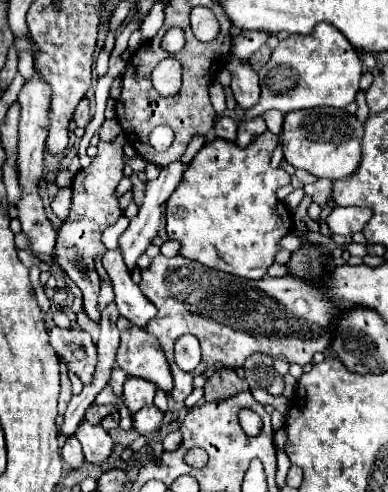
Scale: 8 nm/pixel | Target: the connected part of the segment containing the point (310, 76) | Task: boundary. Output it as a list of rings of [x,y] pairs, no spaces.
[[[318,23],[308,35],[288,35],[272,51],[270,61],[258,71],[262,95],[258,105],[244,113],[244,119],[254,119],[268,109],[282,113],[312,107],[346,107],[356,99],[358,81],[362,77],[362,61],[356,49],[330,23]]]

